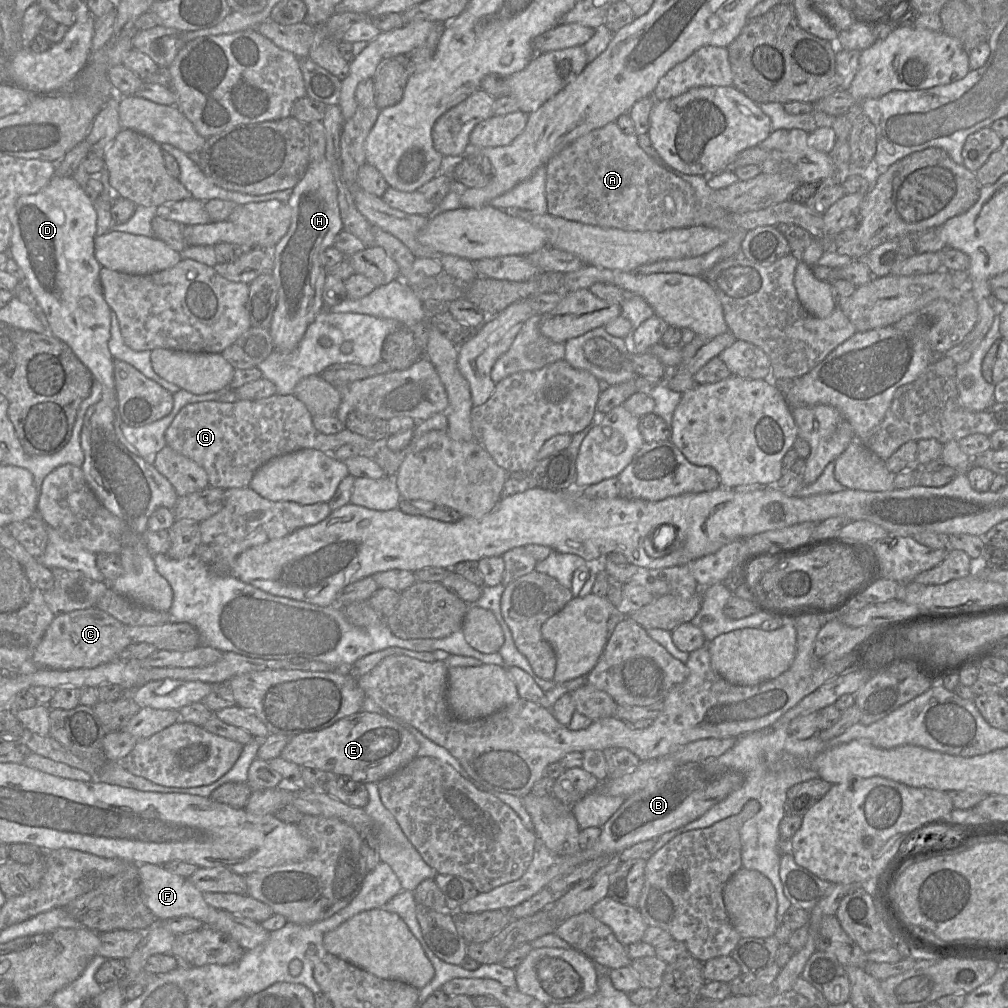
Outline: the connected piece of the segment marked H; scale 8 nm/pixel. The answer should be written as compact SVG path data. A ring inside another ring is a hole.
M325 157L310 162L304 176L292 190L287 201L291 208L290 227L270 250L278 300L269 331L275 350L283 352L297 347L309 324L324 309L322 293L327 269L321 256L327 248L334 246L336 236L344 228L331 163Z

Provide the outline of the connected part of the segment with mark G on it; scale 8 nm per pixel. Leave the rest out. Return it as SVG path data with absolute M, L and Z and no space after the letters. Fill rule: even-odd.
M275 394L259 400L237 400L235 402L220 402L209 400L190 403L181 408L165 432L166 446L188 457L205 469L209 486L230 489L248 487L259 467L266 462L303 449L317 449L333 454L336 449L345 444L352 444L364 452L373 444L373 440L343 429L337 434L323 434L312 422L313 415L307 407L293 394Z

